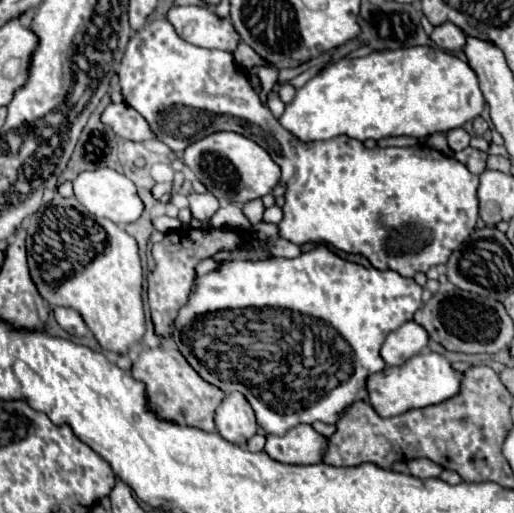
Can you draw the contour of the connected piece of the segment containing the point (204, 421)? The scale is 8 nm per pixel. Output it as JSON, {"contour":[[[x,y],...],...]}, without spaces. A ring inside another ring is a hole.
{"contour":[[[155,348],[155,350],[141,352],[139,358],[133,362],[131,374],[135,380],[147,382],[147,394],[149,394],[151,408],[161,418],[177,420],[179,424],[195,426],[205,432],[215,432],[213,414],[215,414],[215,408],[221,404],[225,392],[205,382],[175,348],[173,350]]]}

